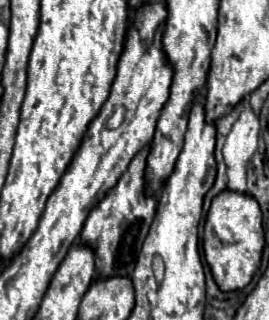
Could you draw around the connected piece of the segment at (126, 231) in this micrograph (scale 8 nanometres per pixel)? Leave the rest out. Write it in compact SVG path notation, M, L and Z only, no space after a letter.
M142 149L134 159L132 163L128 165L126 173L120 177L120 181L116 183L114 189L108 191L108 195L100 201L98 207L94 207L94 211L88 215L84 227L82 227L82 233L80 233L80 243L82 245L88 245L94 253L94 263L96 263L96 277L98 279L110 279L110 277L130 277L134 267L136 267L136 259L140 255L140 249L142 249L142 243L148 235L148 229L150 229L150 223L154 219L154 213L156 213L156 199L144 199L144 195L140 195L140 191L144 191L144 151L148 149Z

